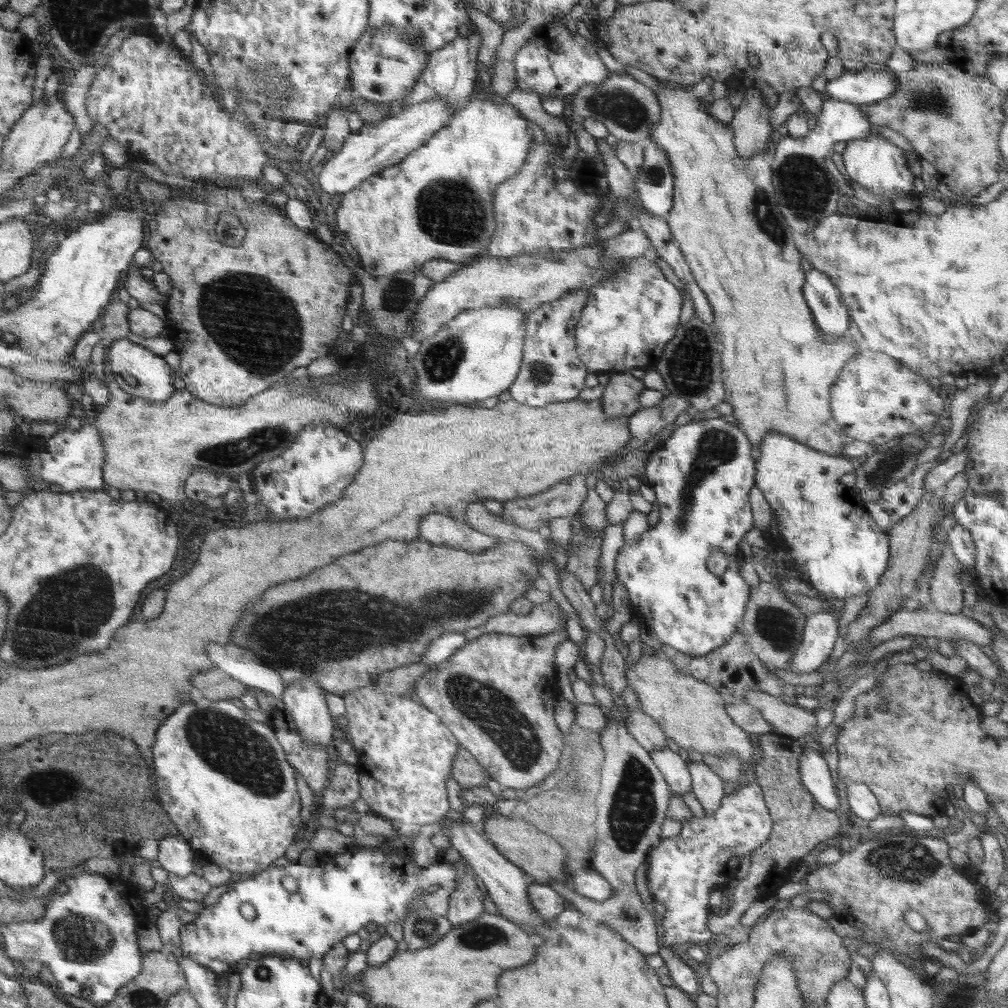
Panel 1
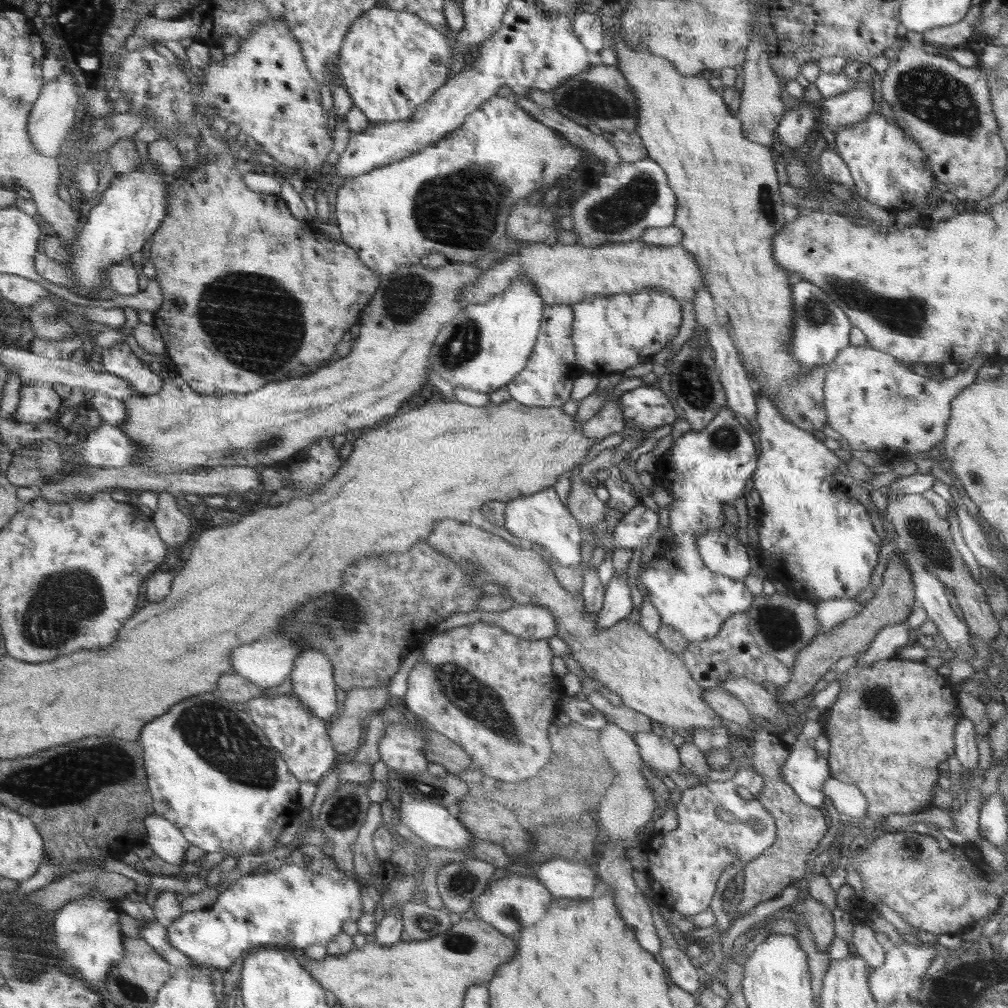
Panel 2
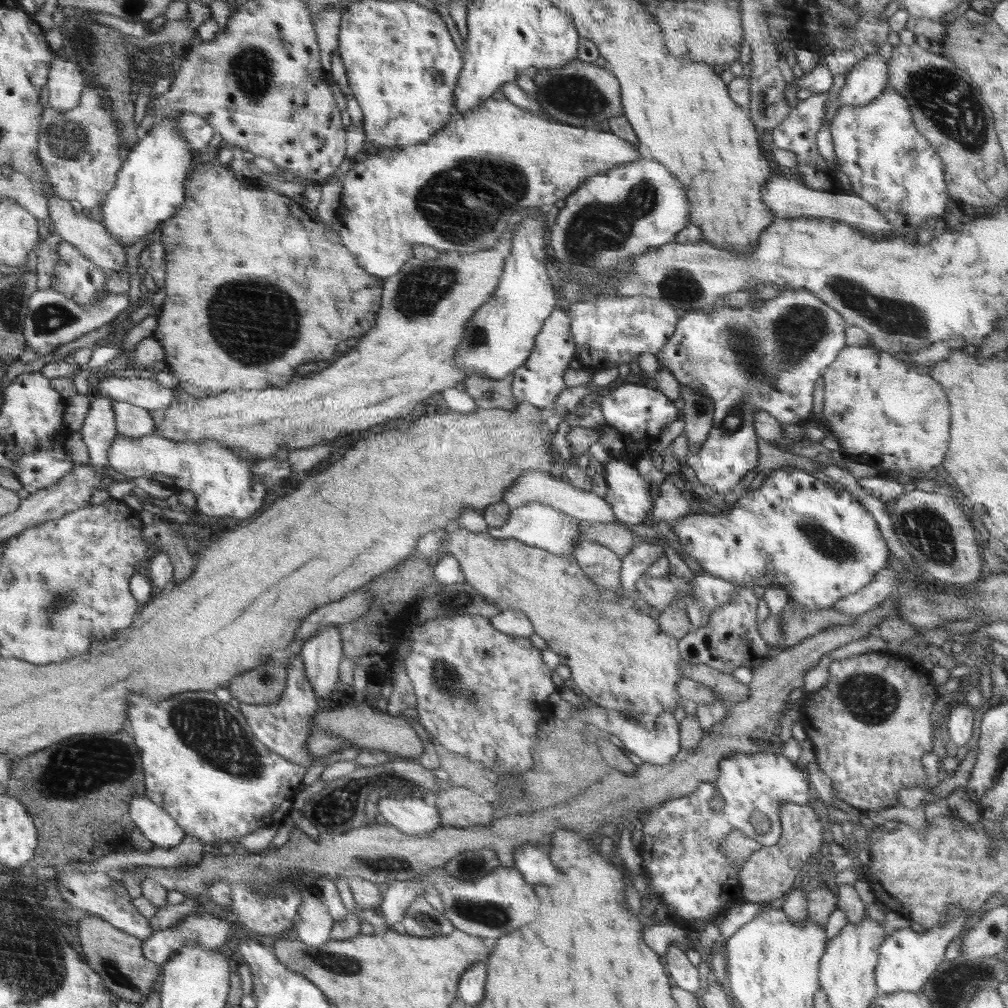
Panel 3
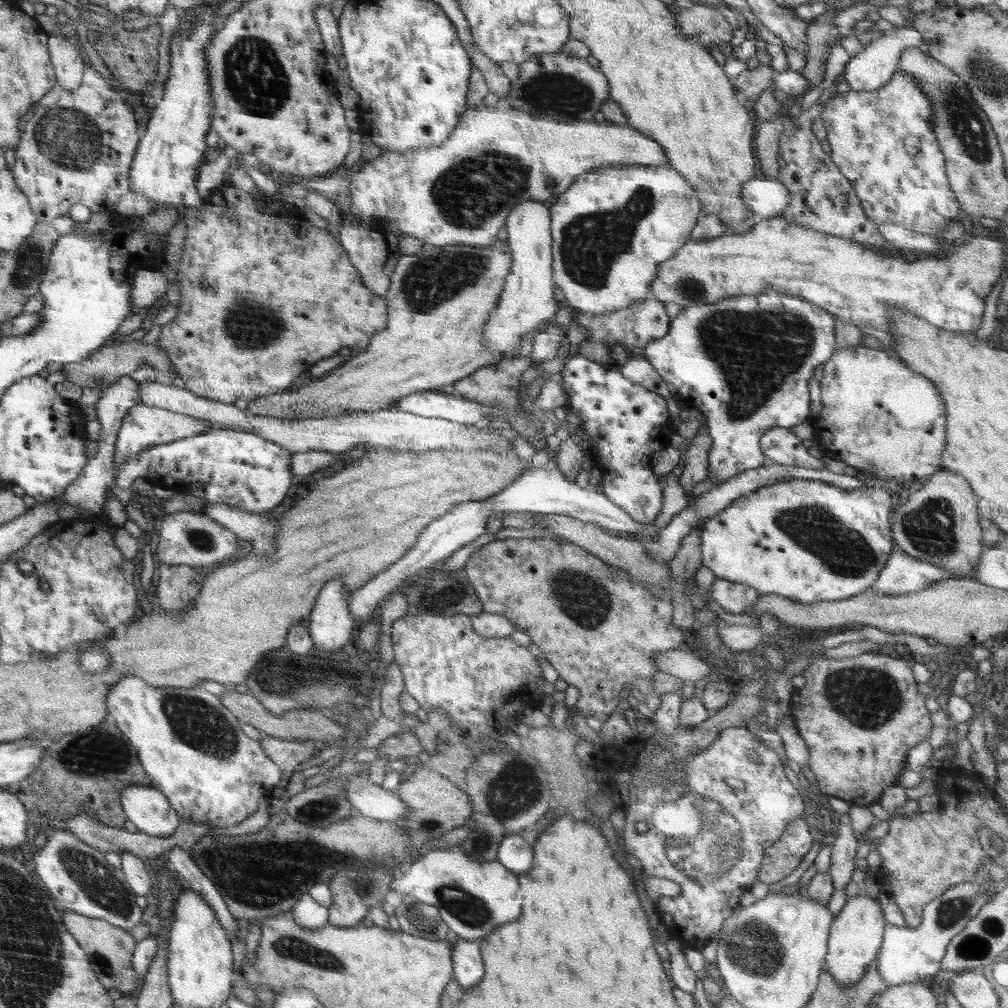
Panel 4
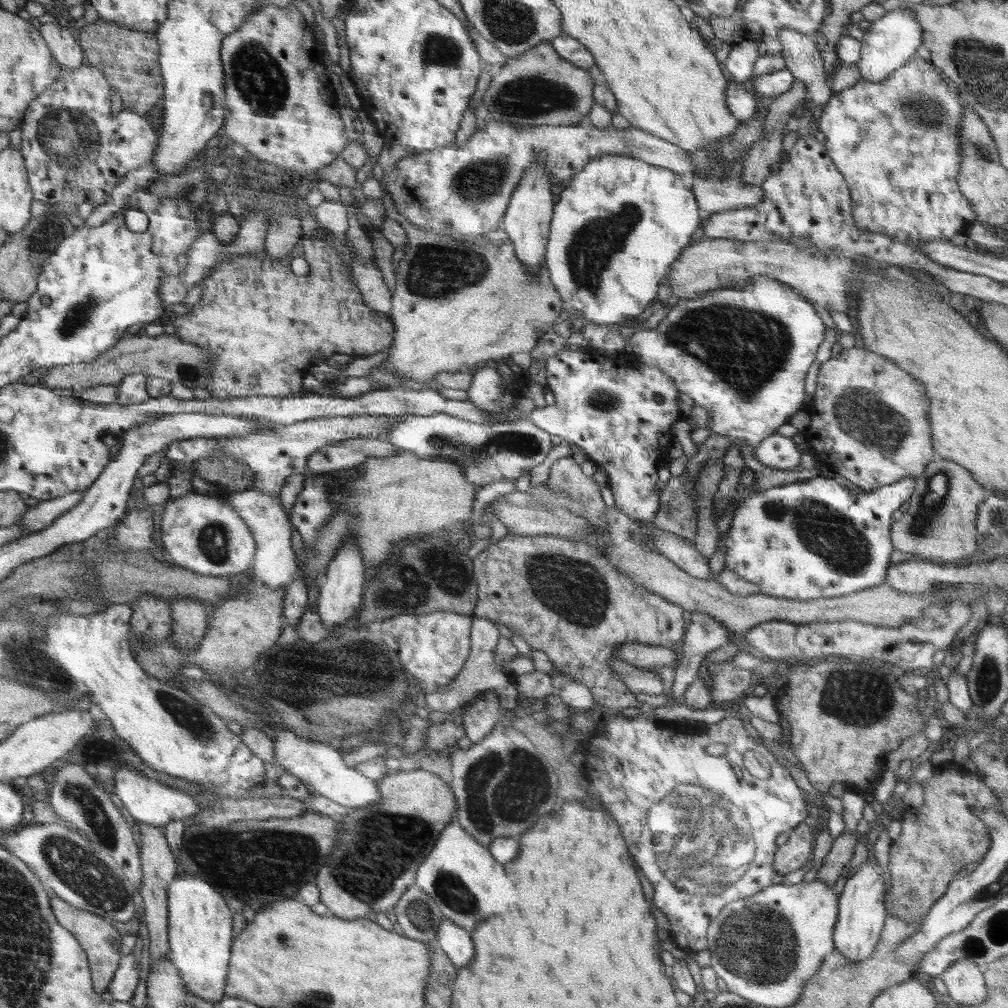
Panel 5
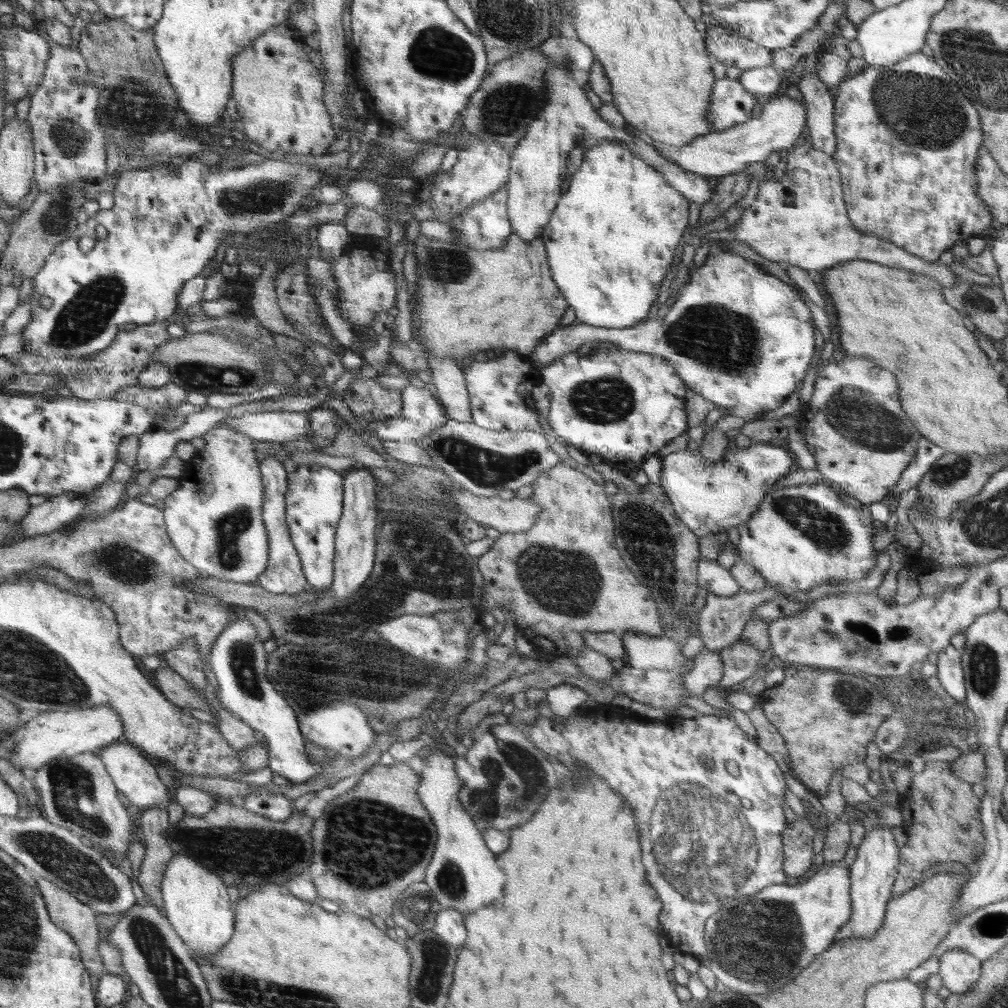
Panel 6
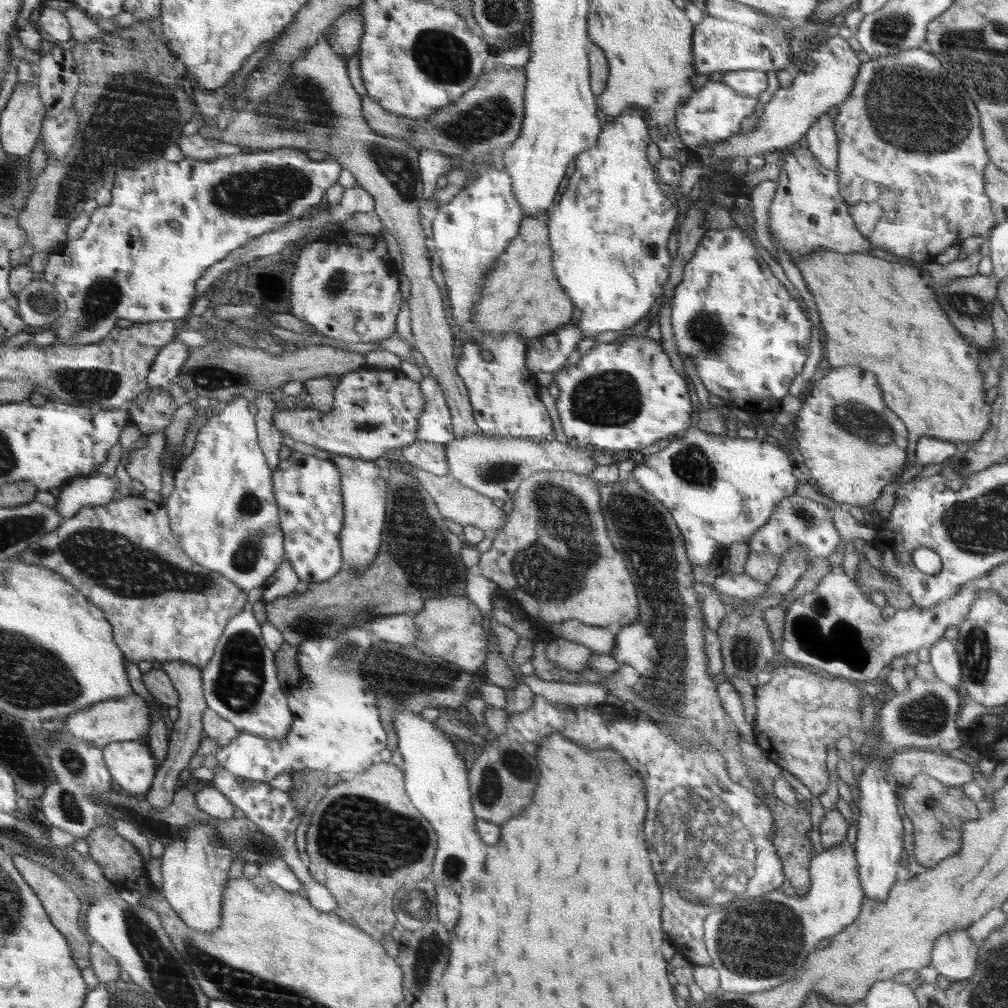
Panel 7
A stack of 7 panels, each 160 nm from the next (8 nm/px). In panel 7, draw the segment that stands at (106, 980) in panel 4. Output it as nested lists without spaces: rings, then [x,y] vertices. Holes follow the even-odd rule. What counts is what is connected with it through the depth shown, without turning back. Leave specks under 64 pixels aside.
[[[11,855],[19,873],[26,879],[28,886],[32,887],[35,894],[43,901],[48,914],[51,916],[51,923],[68,938],[74,961],[80,970],[91,966],[91,948],[88,936],[80,930],[80,908],[81,900],[77,894],[68,886],[64,880],[55,875],[49,868],[43,867],[40,863],[34,862],[25,856]]]

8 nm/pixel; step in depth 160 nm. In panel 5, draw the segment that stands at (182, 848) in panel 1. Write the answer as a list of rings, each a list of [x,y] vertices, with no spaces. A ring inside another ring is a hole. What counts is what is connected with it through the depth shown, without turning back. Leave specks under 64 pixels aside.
[[[119,766],[120,772],[115,778],[116,796],[122,800],[126,810],[137,823],[163,827],[172,821],[183,821],[198,814],[201,806],[189,793],[172,790],[172,788],[160,784],[154,780],[136,774],[136,770],[131,766]]]

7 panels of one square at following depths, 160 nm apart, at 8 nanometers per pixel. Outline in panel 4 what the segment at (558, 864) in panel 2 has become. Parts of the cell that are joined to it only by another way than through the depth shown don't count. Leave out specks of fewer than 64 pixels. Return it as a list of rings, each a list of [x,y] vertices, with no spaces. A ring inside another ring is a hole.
[[[508,834],[498,847],[497,861],[515,873],[526,872],[534,862],[532,845],[526,843],[520,834]]]

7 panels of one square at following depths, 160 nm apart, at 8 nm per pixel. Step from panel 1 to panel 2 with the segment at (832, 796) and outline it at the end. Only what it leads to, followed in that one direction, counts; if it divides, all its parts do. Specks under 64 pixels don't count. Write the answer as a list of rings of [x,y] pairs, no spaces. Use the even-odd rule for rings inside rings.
[[[802,738],[790,740],[789,757],[783,764],[782,777],[802,802],[822,808],[824,782],[828,782],[832,776],[827,759],[806,743]]]

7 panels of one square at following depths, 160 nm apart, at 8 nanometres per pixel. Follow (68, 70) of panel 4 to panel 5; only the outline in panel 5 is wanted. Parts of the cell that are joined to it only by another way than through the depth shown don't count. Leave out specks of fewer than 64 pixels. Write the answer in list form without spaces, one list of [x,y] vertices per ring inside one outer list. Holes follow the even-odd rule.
[[[45,19],[41,21],[40,30],[43,31],[44,38],[47,38],[48,46],[51,47],[60,67],[74,70],[82,65],[85,54],[82,54],[78,42],[66,27],[56,21]]]

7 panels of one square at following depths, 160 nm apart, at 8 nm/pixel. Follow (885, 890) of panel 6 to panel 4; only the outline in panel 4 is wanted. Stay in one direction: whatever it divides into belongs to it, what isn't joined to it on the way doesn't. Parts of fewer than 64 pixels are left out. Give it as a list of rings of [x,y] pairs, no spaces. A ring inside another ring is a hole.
[[[857,895],[848,899],[839,914],[833,918],[824,969],[837,980],[838,986],[847,989],[850,985],[856,984],[864,976],[867,966],[877,960],[885,922],[878,901],[867,895]]]

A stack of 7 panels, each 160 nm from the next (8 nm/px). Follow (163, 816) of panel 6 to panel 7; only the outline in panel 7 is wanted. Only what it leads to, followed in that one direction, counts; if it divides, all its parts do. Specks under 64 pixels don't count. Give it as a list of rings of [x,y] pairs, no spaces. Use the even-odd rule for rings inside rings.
[[[180,660],[166,662],[158,667],[168,675],[168,679],[172,681],[172,685],[175,686],[178,697],[180,698],[177,707],[178,711],[180,711],[180,717],[173,722],[173,729],[168,734],[169,747],[167,749],[167,756],[161,765],[157,767],[153,784],[144,794],[144,798],[155,809],[163,809],[169,805],[174,793],[180,787],[180,773],[188,766],[196,750],[198,750],[201,740],[204,738],[201,719],[207,710],[207,705],[203,696],[200,669]]]

